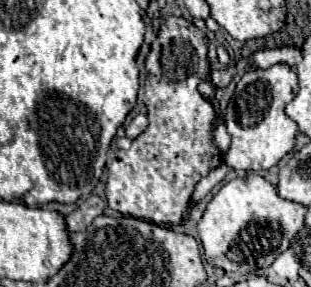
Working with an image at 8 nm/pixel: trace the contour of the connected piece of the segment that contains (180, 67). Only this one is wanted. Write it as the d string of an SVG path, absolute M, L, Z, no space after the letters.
M167 16L157 34L157 42L161 44L161 56L159 56L161 78L155 84L149 84L149 78L145 80L145 106L147 106L149 126L141 136L137 136L133 140L129 150L115 152L115 158L107 166L109 176L107 176L105 194L107 194L109 208L121 212L123 216L135 216L135 218L141 218L147 222L171 226L171 224L179 224L183 220L195 184L203 176L207 176L209 170L219 166L223 156L211 140L215 110L213 110L211 102L205 100L197 92L197 84L201 82L199 60L203 56L207 56L205 32L201 32L193 22L189 22L185 18Z

